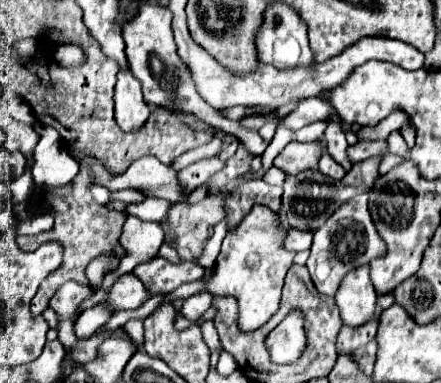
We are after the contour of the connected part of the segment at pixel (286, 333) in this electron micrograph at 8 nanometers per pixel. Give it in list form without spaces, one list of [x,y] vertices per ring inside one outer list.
[[[292,311],[266,339],[272,361],[276,363],[292,363],[296,361],[306,345],[304,337],[304,317],[298,311]]]

